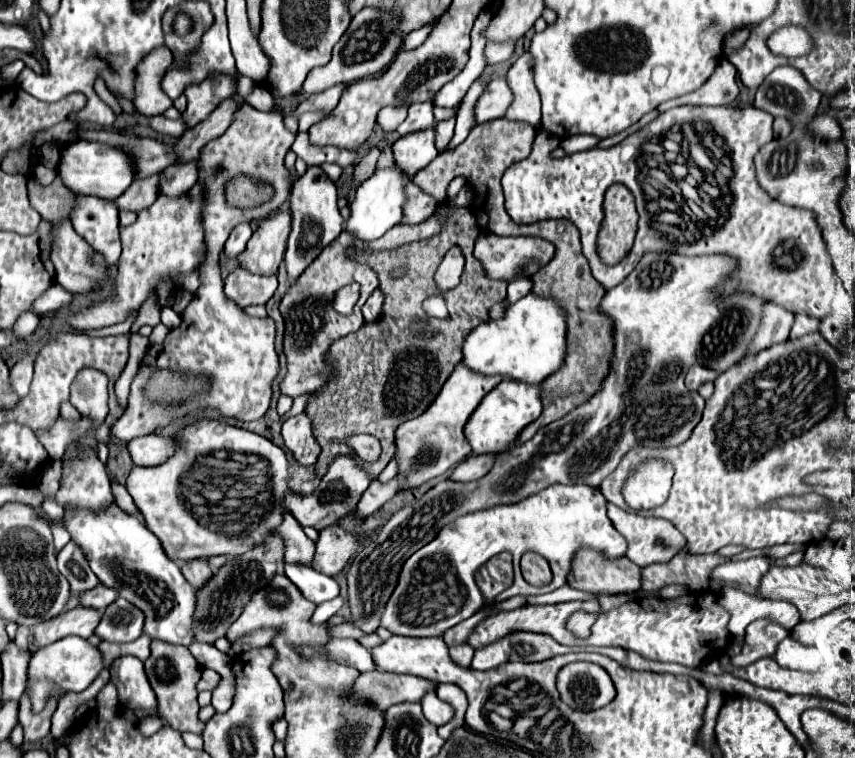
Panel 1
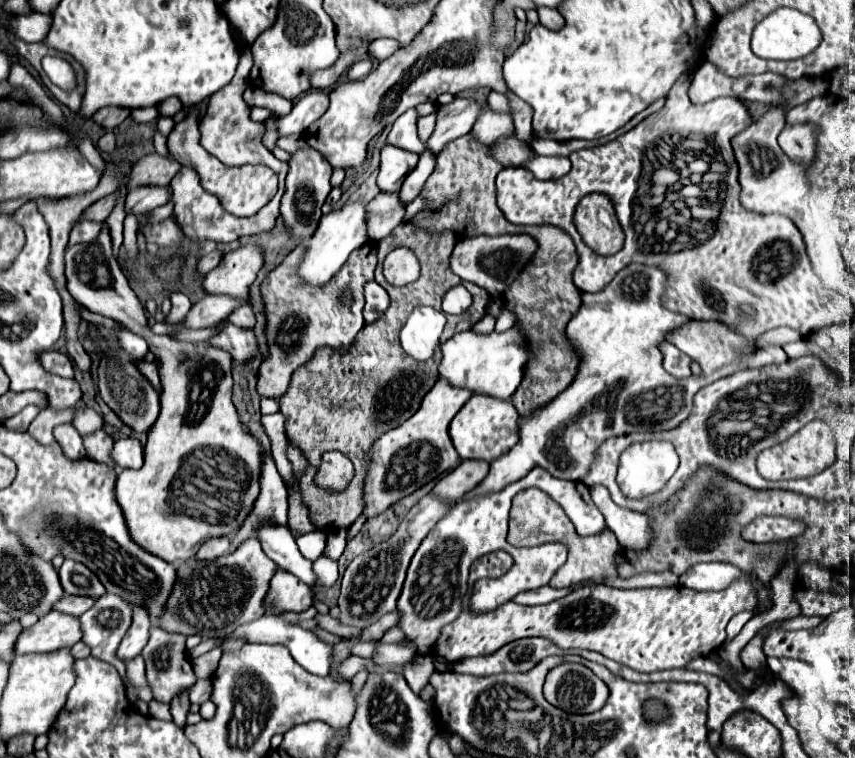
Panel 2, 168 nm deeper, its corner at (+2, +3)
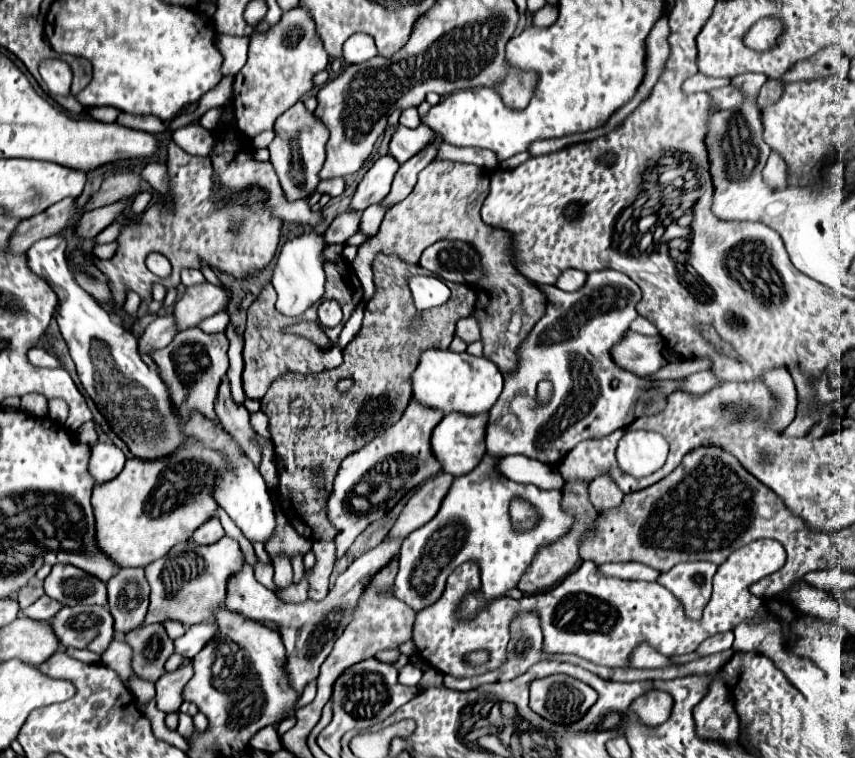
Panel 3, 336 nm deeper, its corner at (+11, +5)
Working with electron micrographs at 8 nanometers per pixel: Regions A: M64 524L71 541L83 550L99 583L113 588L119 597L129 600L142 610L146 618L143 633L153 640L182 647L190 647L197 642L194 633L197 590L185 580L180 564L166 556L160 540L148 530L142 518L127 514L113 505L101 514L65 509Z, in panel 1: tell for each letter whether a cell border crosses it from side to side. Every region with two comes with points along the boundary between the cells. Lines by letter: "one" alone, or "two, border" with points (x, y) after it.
A: one

